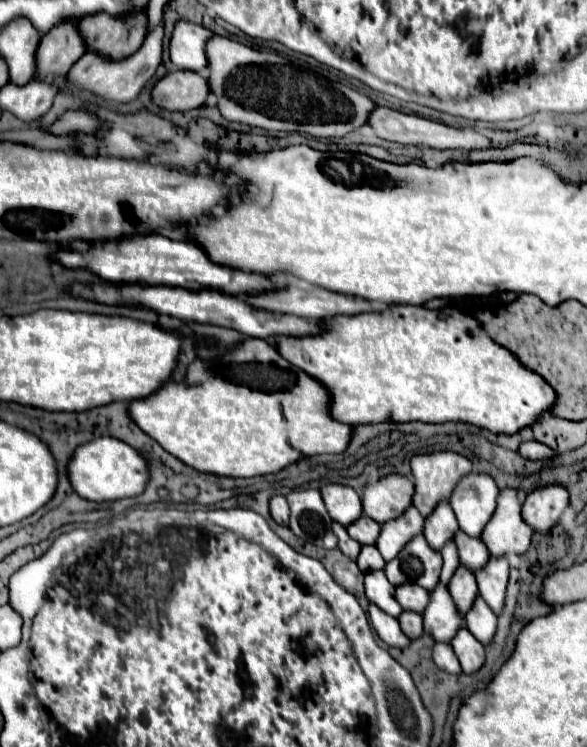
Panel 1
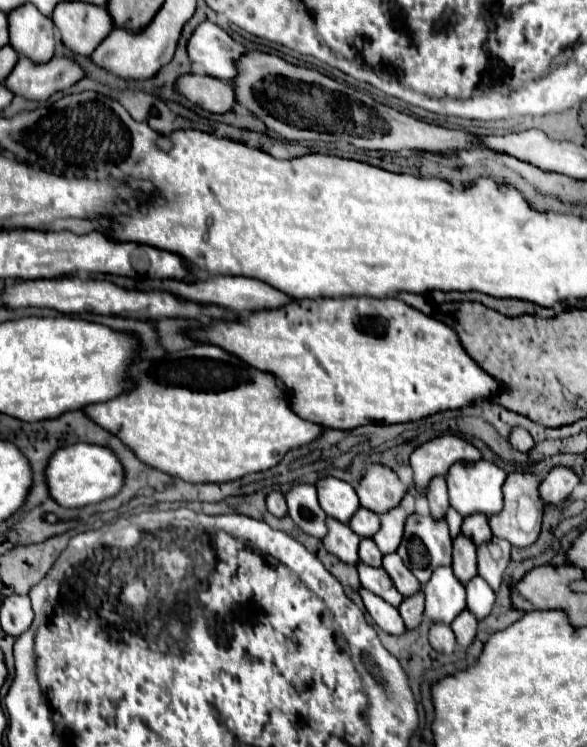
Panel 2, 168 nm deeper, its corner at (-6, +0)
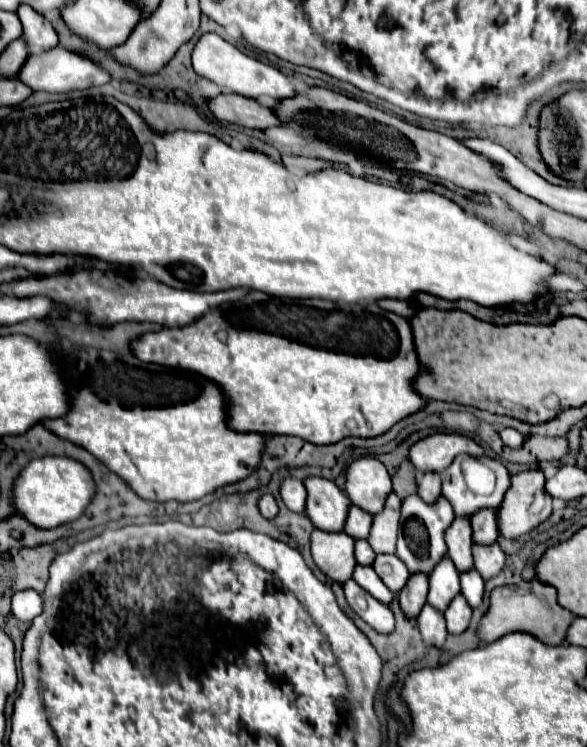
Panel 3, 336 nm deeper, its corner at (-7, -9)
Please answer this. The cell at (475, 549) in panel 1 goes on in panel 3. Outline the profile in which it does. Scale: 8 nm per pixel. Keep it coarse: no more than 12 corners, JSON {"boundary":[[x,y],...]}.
{"boundary":[[498,510],[472,514],[474,542],[496,542],[500,536]]}

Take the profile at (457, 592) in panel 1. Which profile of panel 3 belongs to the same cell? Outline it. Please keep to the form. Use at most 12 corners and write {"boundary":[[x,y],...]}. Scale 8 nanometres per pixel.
{"boundary":[[470,518],[446,530],[448,556],[460,572],[474,568]]}

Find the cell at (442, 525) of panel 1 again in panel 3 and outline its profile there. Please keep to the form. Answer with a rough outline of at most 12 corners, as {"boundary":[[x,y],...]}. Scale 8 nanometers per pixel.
{"boundary":[[422,472],[416,476],[418,496],[436,502],[440,492],[440,474]]}

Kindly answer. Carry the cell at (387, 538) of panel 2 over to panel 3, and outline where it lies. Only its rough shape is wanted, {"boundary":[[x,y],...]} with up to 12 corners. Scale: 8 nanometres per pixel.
{"boundary":[[388,494],[368,542],[376,554],[396,552],[400,498]]}

